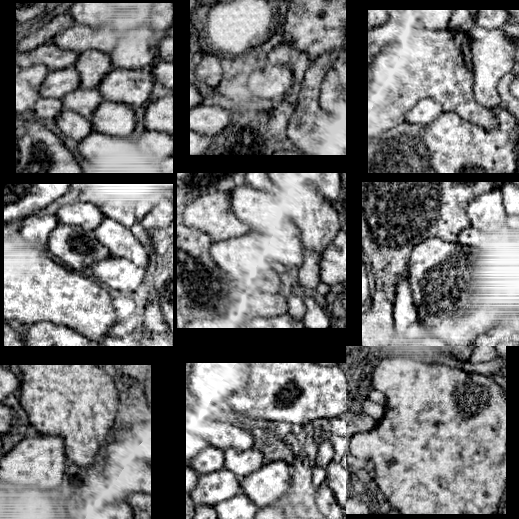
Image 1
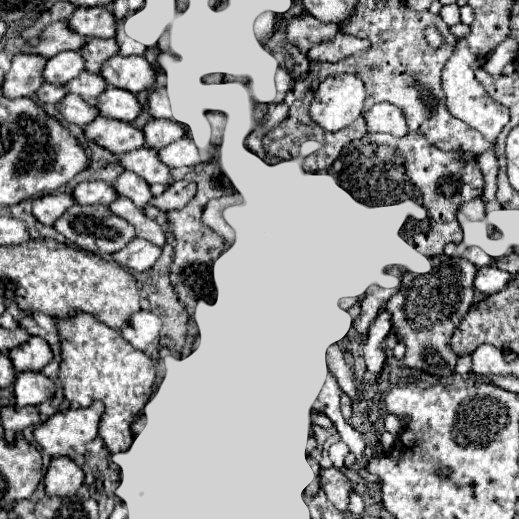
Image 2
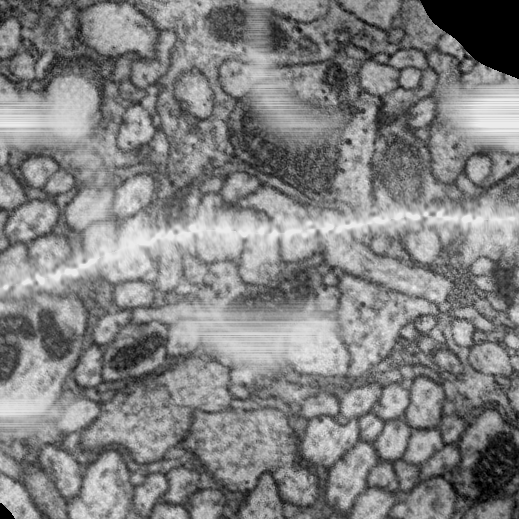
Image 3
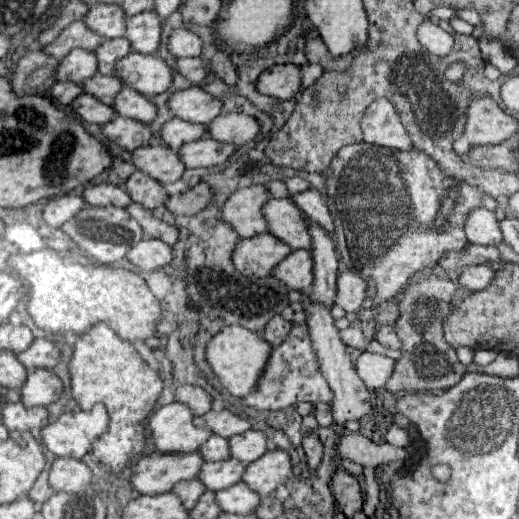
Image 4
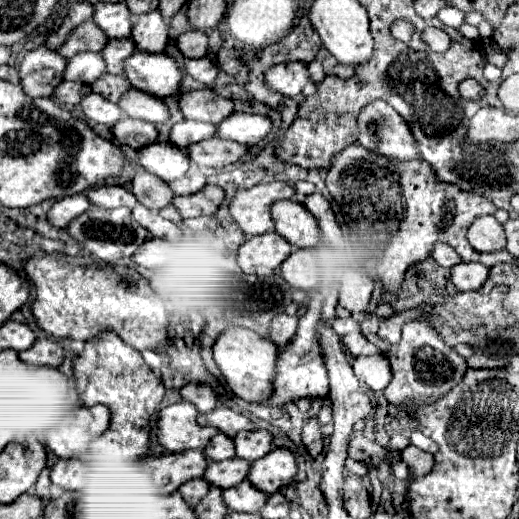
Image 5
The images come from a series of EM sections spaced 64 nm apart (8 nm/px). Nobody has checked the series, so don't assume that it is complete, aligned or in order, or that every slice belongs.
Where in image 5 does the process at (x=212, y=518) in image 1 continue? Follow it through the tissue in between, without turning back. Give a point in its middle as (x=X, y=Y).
(x=211, y=510)

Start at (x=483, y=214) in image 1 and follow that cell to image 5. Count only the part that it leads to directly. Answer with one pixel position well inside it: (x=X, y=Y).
(x=486, y=235)

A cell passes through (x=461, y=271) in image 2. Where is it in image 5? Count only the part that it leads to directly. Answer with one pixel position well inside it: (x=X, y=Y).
(x=425, y=365)

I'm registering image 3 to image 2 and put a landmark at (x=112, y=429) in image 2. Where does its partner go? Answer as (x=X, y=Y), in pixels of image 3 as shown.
(x=287, y=482)

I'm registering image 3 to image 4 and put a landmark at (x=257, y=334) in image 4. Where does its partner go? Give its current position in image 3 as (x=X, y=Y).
(x=319, y=311)

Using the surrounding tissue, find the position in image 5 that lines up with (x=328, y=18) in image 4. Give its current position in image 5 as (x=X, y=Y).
(x=328, y=18)

